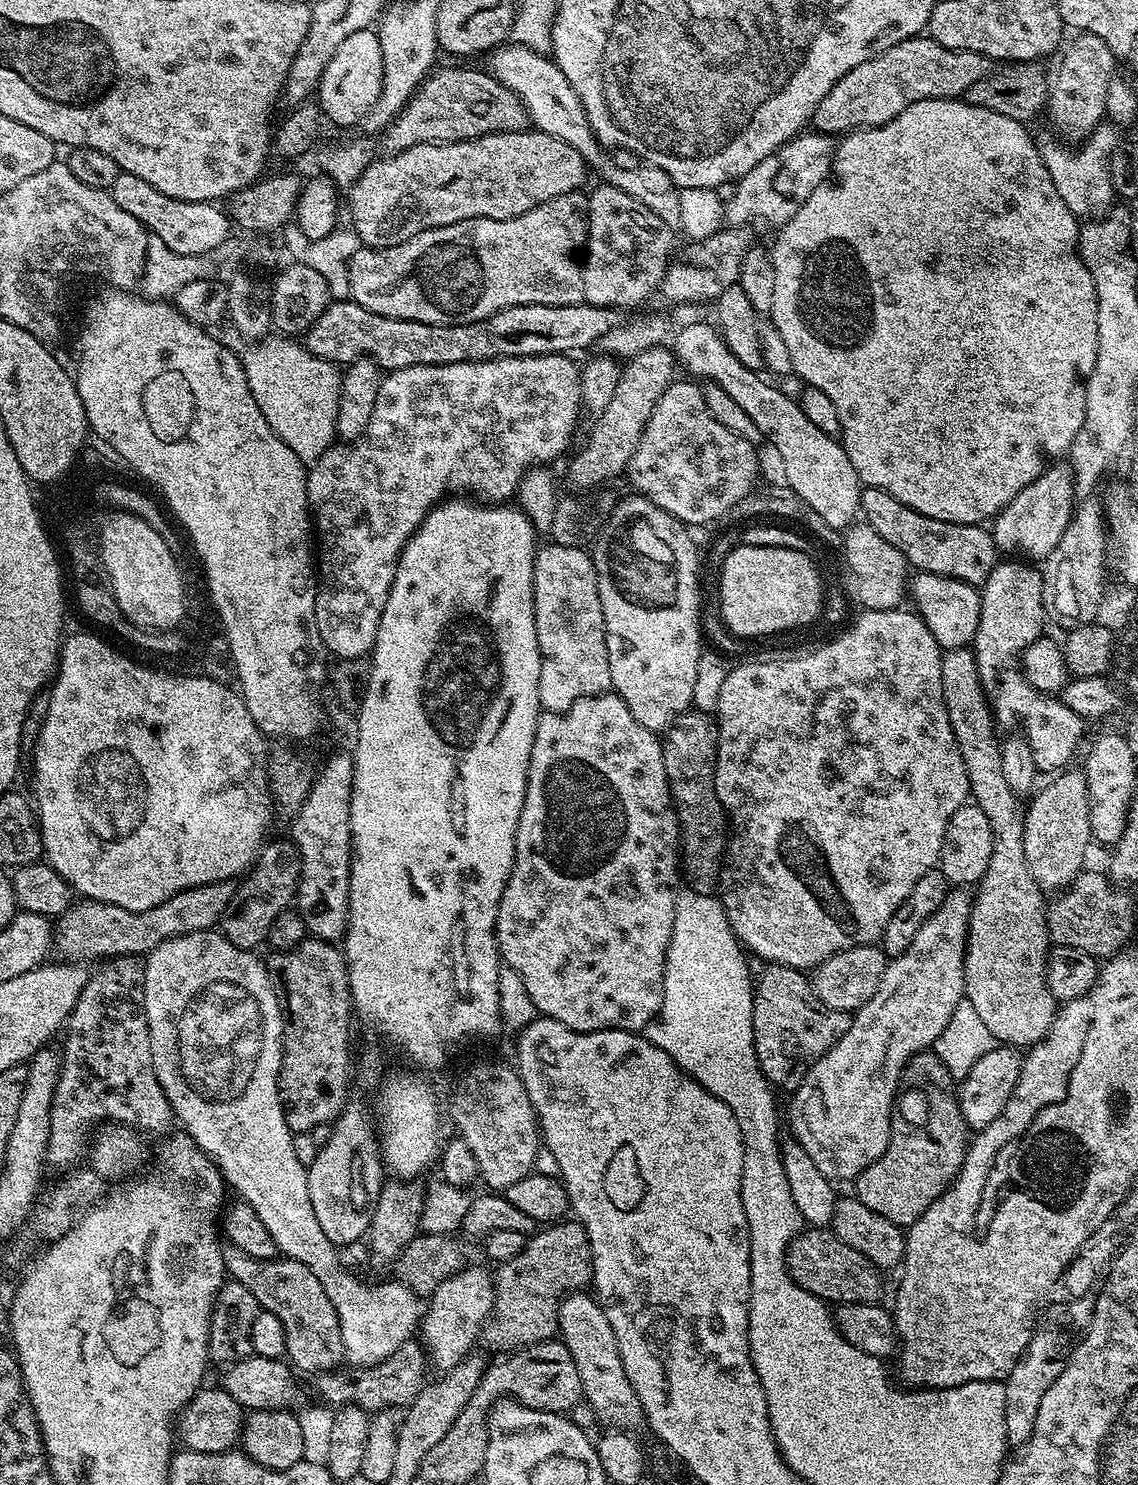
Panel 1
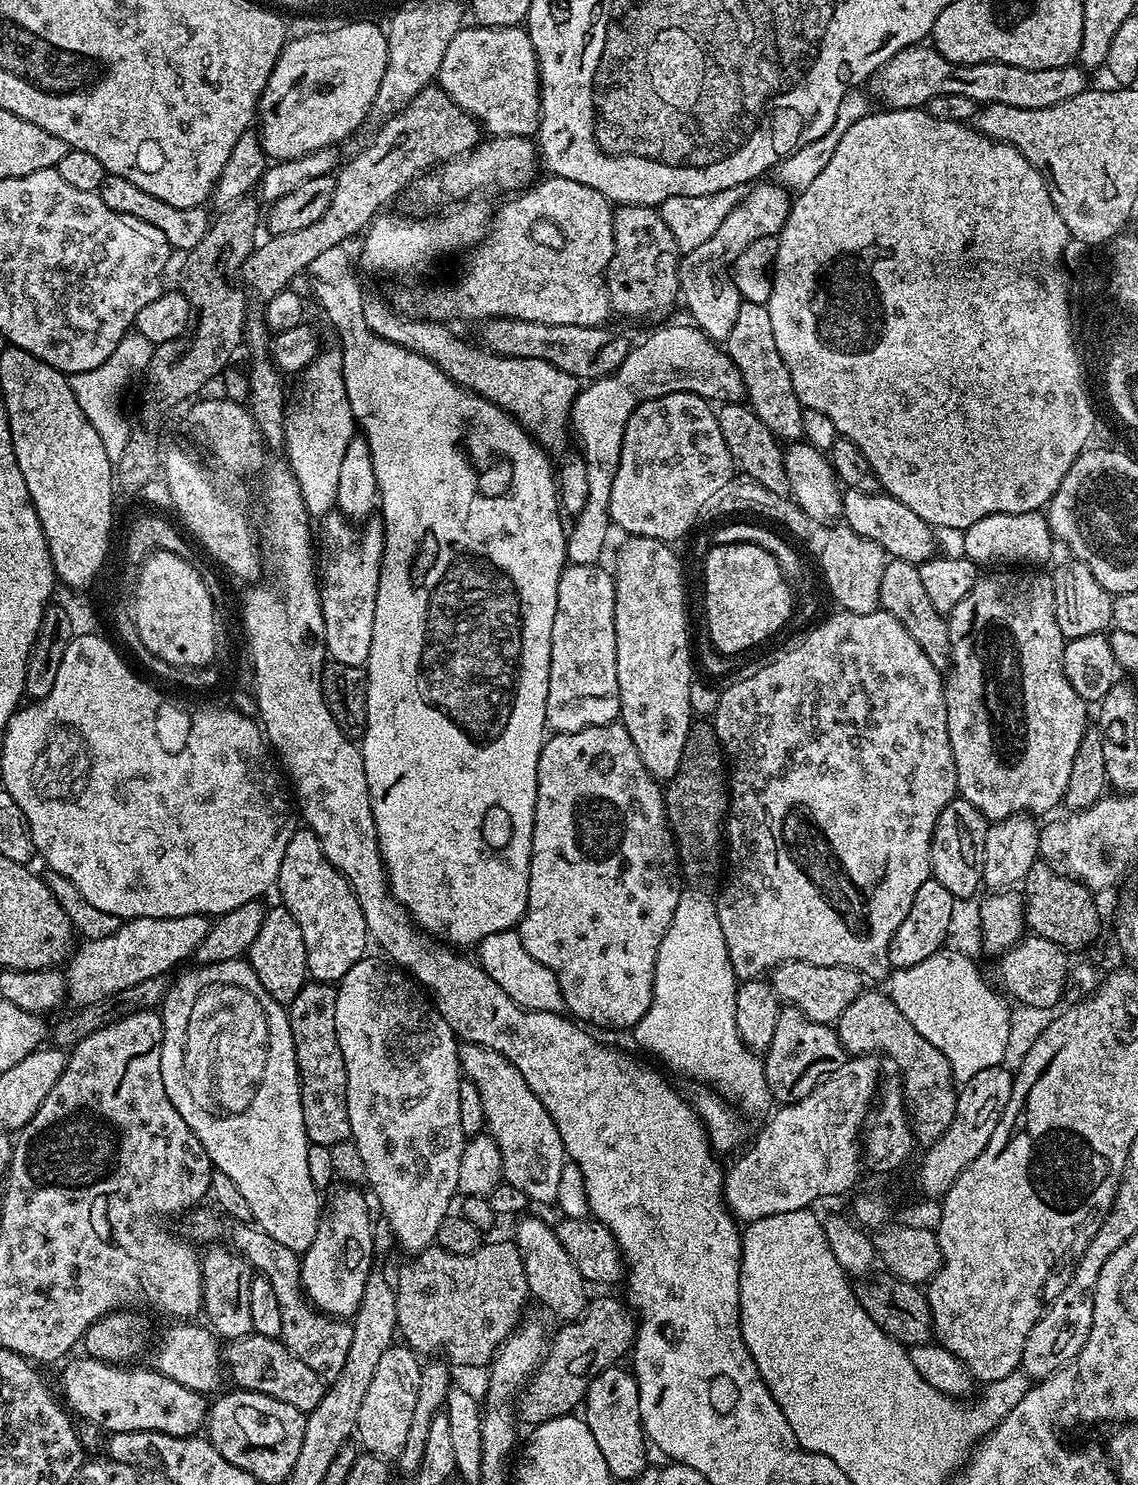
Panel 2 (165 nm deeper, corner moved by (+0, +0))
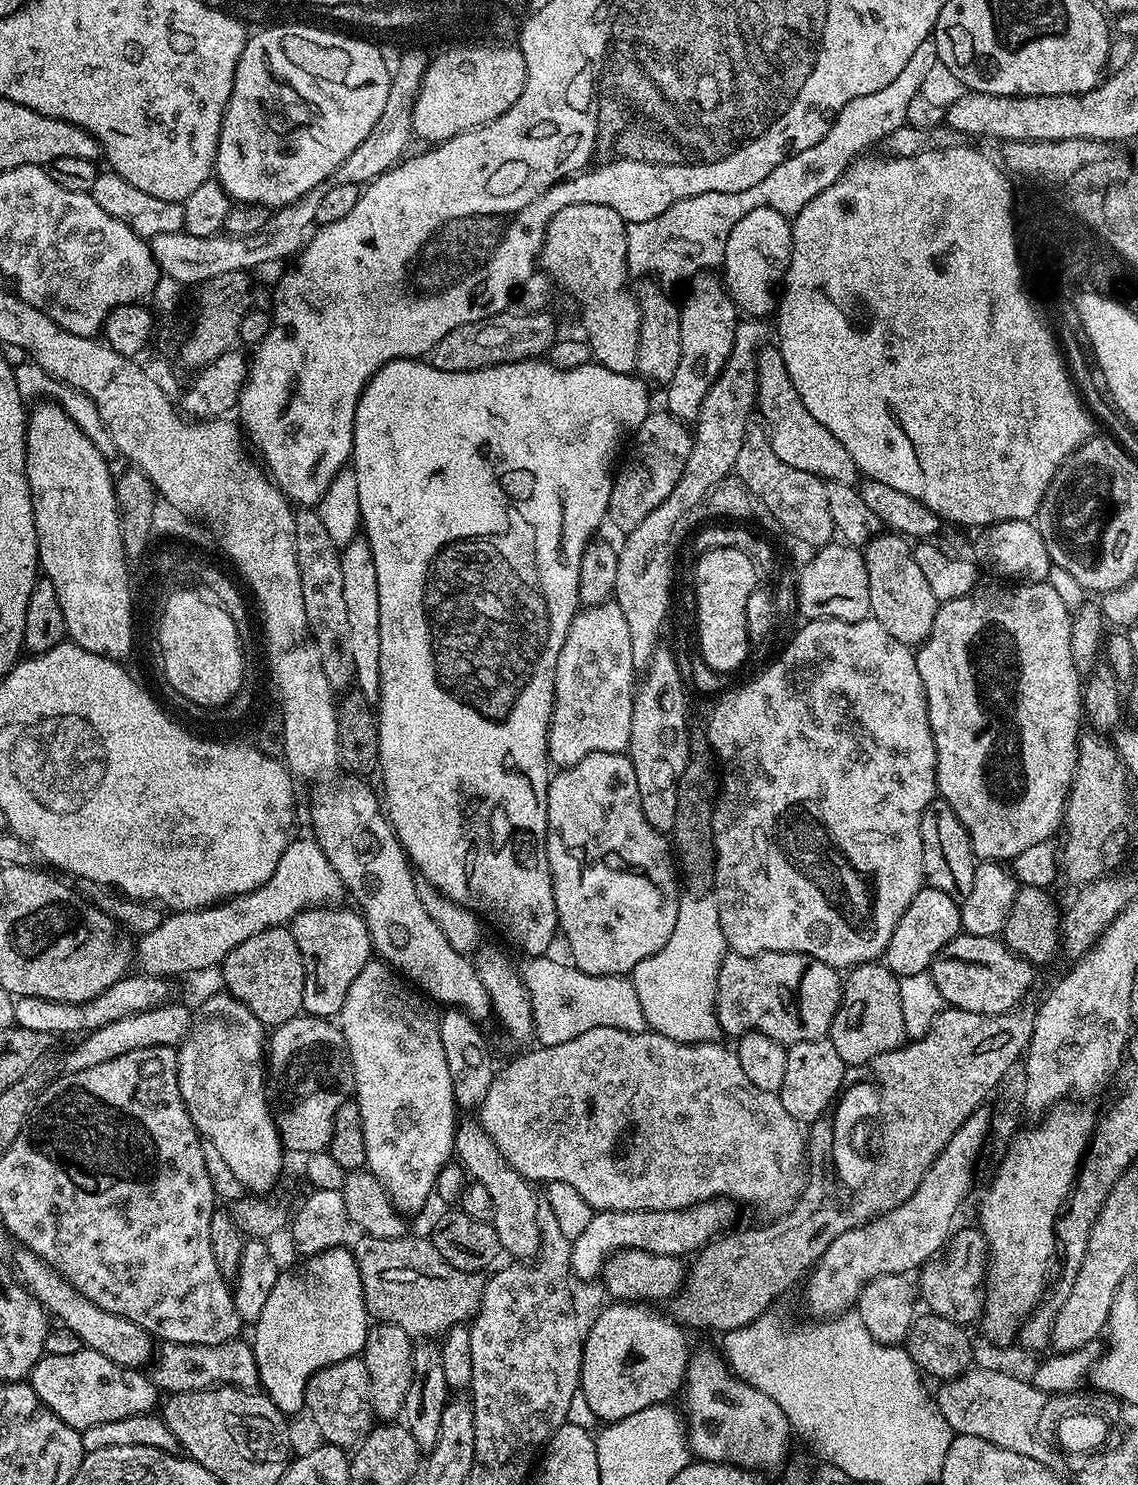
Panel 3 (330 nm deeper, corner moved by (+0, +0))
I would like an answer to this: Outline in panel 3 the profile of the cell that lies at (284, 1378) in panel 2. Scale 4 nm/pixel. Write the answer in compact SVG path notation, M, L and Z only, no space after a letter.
M244 1338L227 1340L214 1346L175 1344L169 1340L157 1343L150 1361L150 1375L157 1389L164 1394L206 1390L213 1386L252 1390L260 1383L254 1350L251 1343Z

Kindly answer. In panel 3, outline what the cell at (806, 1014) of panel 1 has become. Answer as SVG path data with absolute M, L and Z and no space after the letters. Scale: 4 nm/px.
M831 1039L811 1040L787 1045L786 1075L778 1093L786 1114L801 1126L811 1126L833 1107L846 1084L846 1065L838 1058Z

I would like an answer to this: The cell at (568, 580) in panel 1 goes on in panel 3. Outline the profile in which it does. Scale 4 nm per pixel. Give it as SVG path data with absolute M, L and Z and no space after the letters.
M614 602L584 606L570 622L562 654L556 667L556 703L552 705L552 724L548 727L548 759L557 769L569 768L586 754L595 752L624 752L630 742L632 694L638 684L634 653L630 651L630 630L626 618Z

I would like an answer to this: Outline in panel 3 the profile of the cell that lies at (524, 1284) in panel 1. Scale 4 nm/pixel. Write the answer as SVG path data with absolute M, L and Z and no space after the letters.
M412 1234L396 1238L376 1238L361 1235L357 1244L351 1245L352 1256L358 1262L358 1274L362 1278L362 1294L368 1307L369 1317L385 1324L402 1326L406 1334L413 1338L443 1337L456 1325L471 1321L480 1309L484 1293L485 1277L478 1272L458 1270L458 1266L450 1266L438 1250L434 1250L431 1239L419 1240Z

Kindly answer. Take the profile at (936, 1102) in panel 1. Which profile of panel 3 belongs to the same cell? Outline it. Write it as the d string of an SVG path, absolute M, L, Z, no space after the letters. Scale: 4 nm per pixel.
M882 962L857 964L843 977L842 995L832 1020L830 1039L846 1066L863 1066L878 1054L905 1043L899 979Z

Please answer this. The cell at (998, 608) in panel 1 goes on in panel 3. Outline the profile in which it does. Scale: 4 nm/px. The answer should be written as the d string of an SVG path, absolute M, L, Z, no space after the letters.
M1008 582L1005 588L977 587L975 592L962 598L943 601L936 609L934 626L928 639L919 645L916 652L918 674L922 674L922 686L926 690L926 706L930 718L930 730L934 734L936 747L936 790L939 799L945 800L958 814L958 822L966 826L970 834L972 849L980 862L1011 862L1022 850L1038 846L1038 842L1049 840L1061 831L1064 805L1068 802L1068 791L1076 773L1076 759L1080 749L1082 727L1082 674L1074 666L1070 654L1070 630L1072 612L1060 597L1052 582Z

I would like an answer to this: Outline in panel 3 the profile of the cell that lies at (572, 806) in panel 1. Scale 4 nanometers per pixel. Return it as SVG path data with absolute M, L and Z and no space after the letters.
M595 752L586 754L582 762L569 768L559 769L548 781L548 861L550 874L554 886L554 906L556 907L556 922L559 935L564 936L568 943L568 952L571 963L578 970L595 976L622 976L627 977L650 954L658 954L662 946L666 946L671 932L674 931L674 922L678 922L678 906L682 899L682 888L678 883L678 865L674 859L670 840L665 833L654 830L650 822L642 814L642 798L638 794L638 778L634 774L632 757L624 752Z

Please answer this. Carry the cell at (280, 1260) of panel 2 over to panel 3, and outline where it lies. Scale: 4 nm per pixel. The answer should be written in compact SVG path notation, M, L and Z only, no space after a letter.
M363 1359L334 1362L314 1373L304 1391L304 1408L327 1443L345 1450L359 1444L374 1427L370 1378Z

